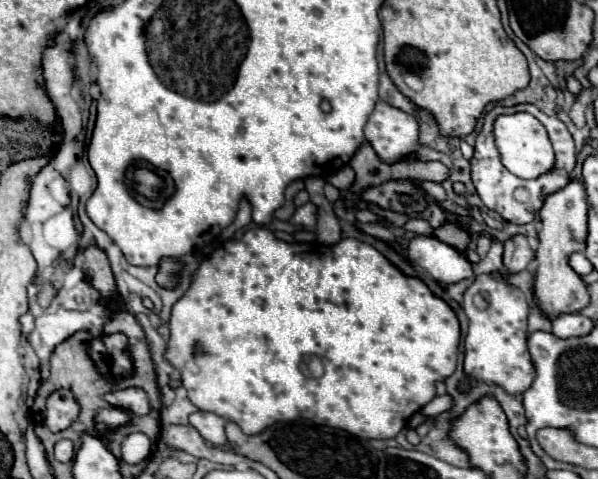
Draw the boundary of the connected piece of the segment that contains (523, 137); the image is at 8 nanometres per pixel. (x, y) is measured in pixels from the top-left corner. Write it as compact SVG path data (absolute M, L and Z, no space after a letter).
M512 114L512 116L498 116L494 124L494 136L496 146L502 156L502 164L516 176L522 179L534 179L554 168L554 150L552 142L548 138L546 128L540 120L536 120L532 114Z

